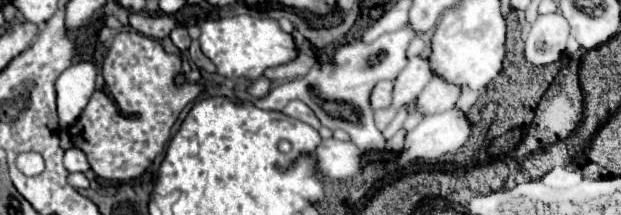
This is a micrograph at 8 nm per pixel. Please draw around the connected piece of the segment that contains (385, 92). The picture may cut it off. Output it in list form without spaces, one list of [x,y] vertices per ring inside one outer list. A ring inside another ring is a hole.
[[[378,82],[376,88],[372,90],[372,108],[378,110],[378,108],[388,108],[392,104],[392,88],[394,84],[392,82]]]

